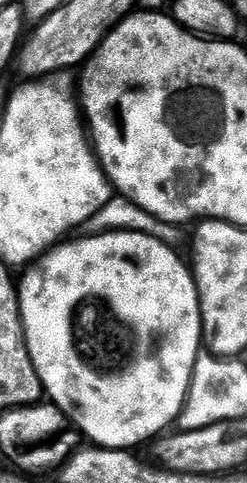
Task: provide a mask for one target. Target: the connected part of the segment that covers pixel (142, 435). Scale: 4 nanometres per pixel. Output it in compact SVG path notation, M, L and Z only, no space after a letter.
M110 231L103 235L88 235L73 243L61 242L40 256L23 272L24 280L19 280L20 319L24 322L24 340L30 357L36 366L38 377L44 383L47 398L63 413L65 420L79 431L85 440L98 447L112 447L116 451L136 449L139 443L147 444L165 434L168 427L180 418L180 410L190 389L196 359L202 353L202 328L200 326L200 295L196 291L196 281L189 264L176 256L173 248L166 246L149 235L137 231Z

